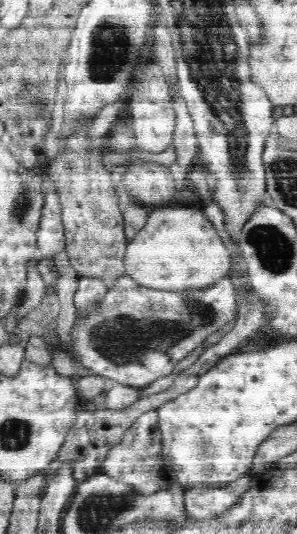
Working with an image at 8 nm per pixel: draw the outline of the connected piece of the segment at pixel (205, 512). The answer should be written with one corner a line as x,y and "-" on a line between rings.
242,476
237,480
228,483
223,487
211,487
201,482
191,482
186,487
184,501
186,506
186,516
188,518
209,518
215,514
221,514
223,510
227,510
229,506
233,506
239,500
239,496
249,487
249,478

